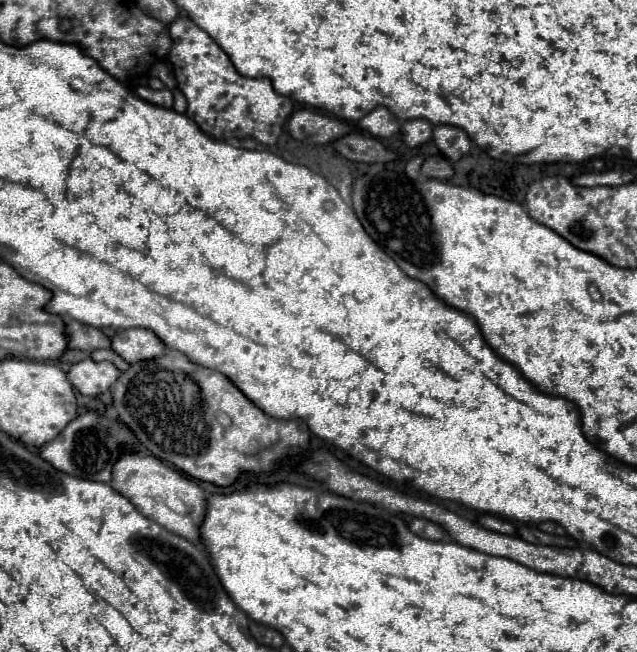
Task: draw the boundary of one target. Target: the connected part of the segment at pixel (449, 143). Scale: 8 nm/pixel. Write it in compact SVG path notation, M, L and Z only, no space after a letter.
M436 126L434 128L434 142L440 152L450 158L452 162L460 160L470 150L470 138L462 128L456 126Z

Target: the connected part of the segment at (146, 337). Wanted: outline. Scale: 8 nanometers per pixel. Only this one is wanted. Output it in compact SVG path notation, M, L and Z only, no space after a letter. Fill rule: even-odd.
M146 328L112 332L110 348L128 364L134 364L136 360L150 360L152 356L160 356L164 352L164 344L160 344L160 340L156 340L156 334L148 332Z

